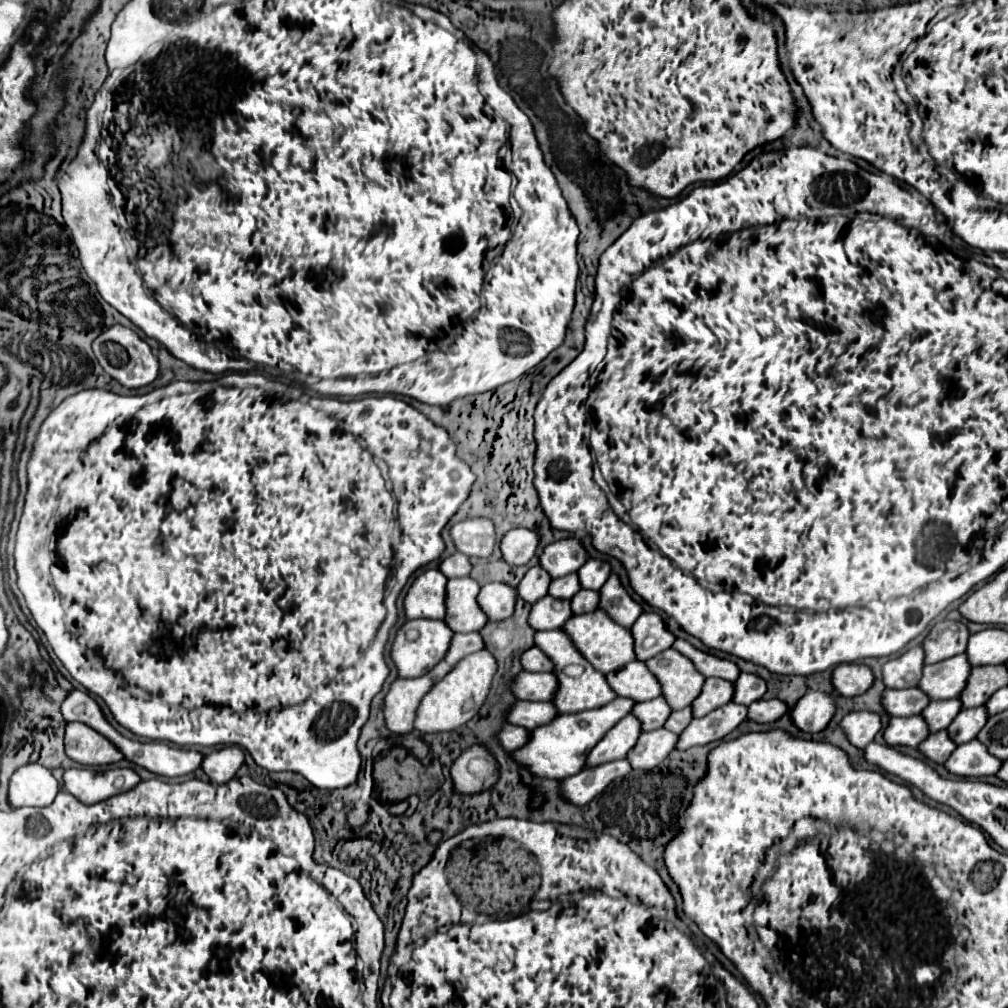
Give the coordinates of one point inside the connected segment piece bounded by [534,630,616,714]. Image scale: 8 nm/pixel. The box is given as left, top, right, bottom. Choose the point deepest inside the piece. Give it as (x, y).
(580, 687)

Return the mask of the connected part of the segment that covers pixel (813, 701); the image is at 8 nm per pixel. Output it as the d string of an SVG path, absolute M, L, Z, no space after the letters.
M808 692L790 710L790 716L798 730L812 734L826 728L826 724L834 716L834 710L836 710L834 700L828 694Z

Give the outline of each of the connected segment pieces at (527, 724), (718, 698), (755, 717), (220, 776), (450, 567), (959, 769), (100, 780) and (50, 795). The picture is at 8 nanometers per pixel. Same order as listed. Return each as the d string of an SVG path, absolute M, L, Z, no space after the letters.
M514 702L506 712L506 722L532 730L534 726L542 726L556 716L558 714L550 702Z
M706 678L700 696L692 702L694 718L702 718L708 712L728 704L732 700L732 694L734 694L732 682L724 682L720 678Z
M758 700L752 706L748 706L748 720L758 724L776 722L784 712L788 712L788 706L780 700Z
M228 746L222 750L212 750L210 754L204 756L202 760L202 770L214 784L226 784L236 770L242 766L244 754L236 746Z
M454 552L452 556L444 558L438 566L438 570L442 570L442 574L446 578L460 578L460 576L468 576L470 574L470 560L466 554L460 554L460 552Z
M978 740L958 746L944 762L944 768L950 774L962 776L962 778L992 776L1000 770L1000 766L1002 766L1002 760L994 758L992 754L986 754L986 746L982 746Z
M70 768L64 772L62 780L64 790L84 804L98 804L110 796L128 792L134 784L140 782L138 774L130 768Z
M26 764L18 768L10 778L8 802L12 808L22 806L50 806L60 792L58 780L52 772L40 764Z

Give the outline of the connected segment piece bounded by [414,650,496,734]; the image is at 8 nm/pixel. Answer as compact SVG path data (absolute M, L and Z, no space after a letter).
M488 650L474 652L466 658L462 658L442 680L438 680L432 690L422 698L416 718L414 718L414 730L420 734L436 734L436 732L450 732L468 722L484 704L492 676L496 674L496 660Z

